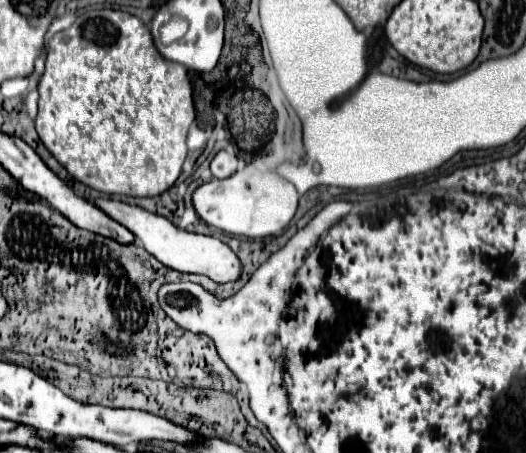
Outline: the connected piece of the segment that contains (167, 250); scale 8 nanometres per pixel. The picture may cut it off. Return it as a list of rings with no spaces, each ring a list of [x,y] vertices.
[[[95,199],[95,205],[99,205],[101,209],[105,209],[109,213],[109,217],[113,217],[117,223],[121,223],[123,227],[127,227],[133,235],[137,235],[143,243],[143,247],[157,257],[165,267],[171,267],[175,271],[181,273],[199,273],[199,275],[207,275],[217,283],[227,283],[227,281],[235,281],[241,273],[241,263],[237,259],[237,255],[217,237],[211,235],[199,235],[199,233],[189,233],[189,231],[181,231],[177,229],[171,221],[167,221],[161,215],[149,213],[141,207],[135,205],[127,205],[123,201],[113,201],[113,199]]]

